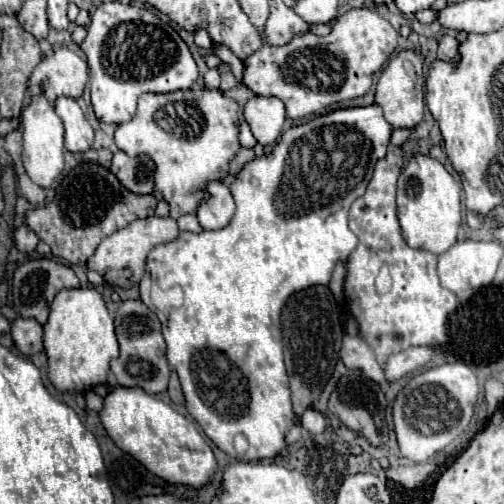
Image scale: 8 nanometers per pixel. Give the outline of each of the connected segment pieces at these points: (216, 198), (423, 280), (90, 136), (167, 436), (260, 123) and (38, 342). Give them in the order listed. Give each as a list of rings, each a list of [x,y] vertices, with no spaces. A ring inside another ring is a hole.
[[[222,182],[208,184],[208,190],[210,190],[210,200],[202,202],[196,216],[204,230],[220,230],[228,226],[228,222],[232,220],[236,204],[230,194],[230,188],[226,188]]]
[[[390,146],[388,154],[376,162],[374,176],[352,208],[350,208],[350,230],[358,236],[356,250],[348,256],[346,262],[346,280],[344,280],[344,302],[348,312],[356,318],[360,336],[374,350],[380,366],[386,364],[388,356],[408,350],[410,346],[436,344],[442,346],[448,342],[446,322],[448,316],[456,310],[458,298],[454,292],[440,286],[438,276],[438,256],[426,250],[410,248],[400,232],[400,222],[396,214],[396,180],[402,172],[406,152],[400,146]],[[388,264],[392,288],[384,294],[376,292],[376,276],[380,266]]]
[[[60,98],[54,102],[56,114],[62,118],[66,128],[64,146],[68,152],[86,152],[94,142],[94,130],[88,124],[82,108],[72,98]]]
[[[112,388],[104,400],[100,420],[118,448],[136,456],[150,472],[170,484],[202,488],[218,470],[216,456],[194,420],[179,414],[156,396],[146,394],[142,388]]]
[[[254,96],[244,106],[244,118],[250,124],[254,138],[262,146],[274,144],[274,140],[282,132],[284,120],[286,120],[284,102],[280,98]]]
[[[16,318],[12,322],[12,340],[24,356],[34,356],[42,352],[42,326],[36,320]]]

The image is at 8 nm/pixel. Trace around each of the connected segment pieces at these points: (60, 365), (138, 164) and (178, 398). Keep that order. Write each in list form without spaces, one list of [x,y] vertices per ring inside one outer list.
[[[74,288],[58,292],[50,304],[50,318],[44,324],[44,352],[48,358],[48,380],[58,392],[86,394],[92,386],[106,384],[108,362],[118,356],[114,320],[96,288]]]
[[[122,150],[114,152],[110,172],[120,180],[124,188],[128,188],[134,194],[150,194],[152,192],[152,176],[154,176],[154,164],[146,158],[132,158],[124,154]]]
[[[172,372],[170,376],[170,384],[168,384],[168,396],[174,404],[184,404],[184,396],[182,396],[182,390],[180,390],[180,382],[178,382],[178,376],[176,372]]]

